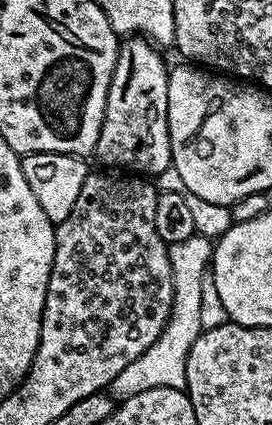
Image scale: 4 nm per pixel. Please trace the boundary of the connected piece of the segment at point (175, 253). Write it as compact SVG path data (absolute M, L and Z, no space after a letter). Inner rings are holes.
M168 166L166 171L155 174L154 184L159 192L183 196L186 204L189 205L189 212L192 213L198 235L190 239L182 239L182 243L169 248L168 254L170 255L170 267L172 268L172 313L168 317L168 322L162 331L162 335L158 335L156 342L142 355L138 355L138 359L134 359L134 363L130 363L130 367L126 367L112 381L110 393L117 402L122 402L127 397L138 395L138 391L150 391L154 387L184 389L184 384L186 383L186 359L190 355L190 347L194 347L194 339L198 339L198 335L202 330L213 330L214 327L227 324L229 320L228 312L222 304L222 299L219 298L218 289L210 272L214 245L211 240L208 242L203 235L212 237L211 239L218 239L224 234L234 223L231 208L226 205L208 203L206 199L201 199L198 195L188 191L186 183L182 180L182 175L178 174L177 169L172 166Z

